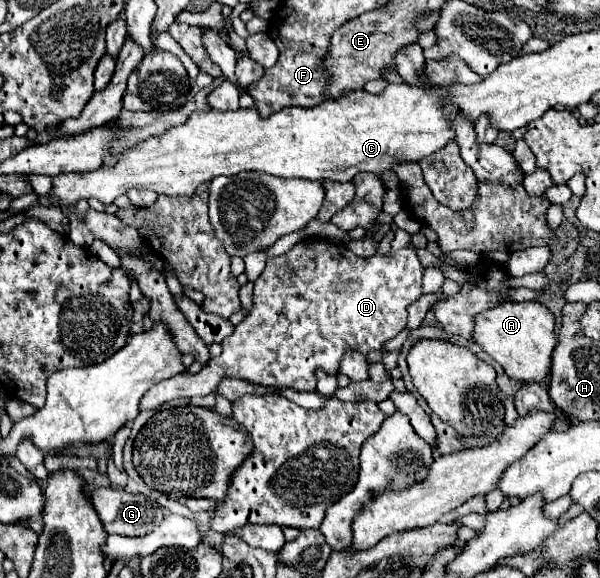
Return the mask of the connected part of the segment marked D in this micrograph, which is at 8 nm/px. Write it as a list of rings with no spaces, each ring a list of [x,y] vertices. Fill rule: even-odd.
[[[306,238],[290,252],[268,260],[264,272],[254,282],[254,308],[250,316],[222,340],[222,354],[212,358],[210,366],[204,366],[198,374],[178,374],[154,386],[154,390],[142,398],[140,412],[154,410],[160,404],[178,398],[206,396],[216,390],[220,376],[244,378],[262,386],[312,392],[318,382],[316,372],[338,374],[340,360],[348,350],[358,350],[364,356],[368,352],[386,354],[386,342],[406,328],[406,306],[422,296],[422,274],[424,266],[420,264],[418,254],[410,248],[396,250],[394,256],[374,254],[370,258],[360,258],[346,246],[338,246],[326,238]]]

